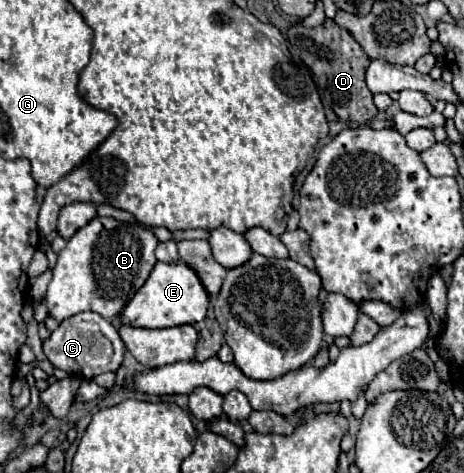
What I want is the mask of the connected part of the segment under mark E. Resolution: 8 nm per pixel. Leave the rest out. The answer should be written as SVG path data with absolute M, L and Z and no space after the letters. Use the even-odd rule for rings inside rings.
M182 261L176 263L156 263L154 271L150 273L148 281L142 289L134 295L130 305L122 311L120 321L132 327L148 327L148 329L164 329L164 327L178 327L178 325L194 325L200 323L210 305L210 295L196 275L196 271Z

